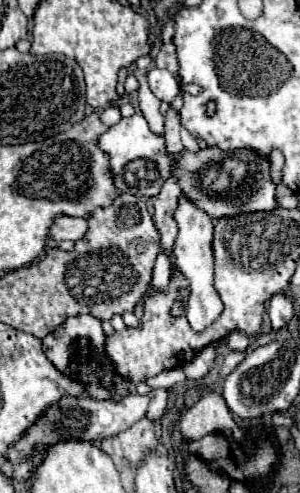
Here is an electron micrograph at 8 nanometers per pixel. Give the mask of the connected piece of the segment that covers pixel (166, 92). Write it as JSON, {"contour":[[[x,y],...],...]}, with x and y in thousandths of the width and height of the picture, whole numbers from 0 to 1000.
{"contour":[[[507,136],[500,148],[493,148],[493,168],[500,168],[500,181],[507,189],[533,201],[533,205],[553,205],[553,209],[573,209],[580,197],[593,193],[593,168],[580,160],[580,152],[553,140],[527,140],[527,136]]]}

